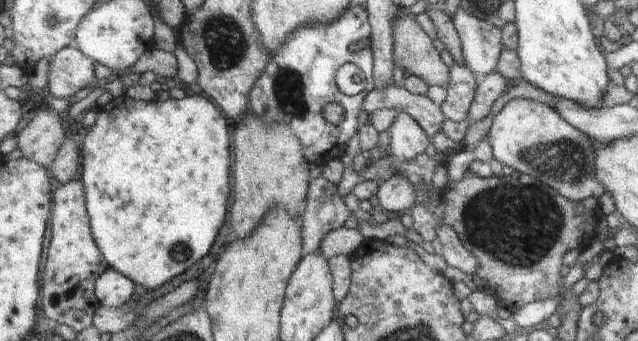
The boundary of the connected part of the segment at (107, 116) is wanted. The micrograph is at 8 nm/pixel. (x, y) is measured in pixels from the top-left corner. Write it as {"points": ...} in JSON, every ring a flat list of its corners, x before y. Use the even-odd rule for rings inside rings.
{"points":[[116,93,115,97,108,103,97,109,95,125,88,127,86,137,82,141,82,177,81,182,86,187,86,207,90,207,90,227,92,237,100,253,105,256,108,266,122,275,134,280,134,283,142,285,145,289,156,289,170,281,172,277,184,273,194,263,198,263,212,247,218,229,224,225,224,217,228,211,228,195,230,195,230,135,226,127,226,119,208,98,198,97,197,93,187,95,183,99,170,98,165,102,155,100,133,100,127,95]]}

